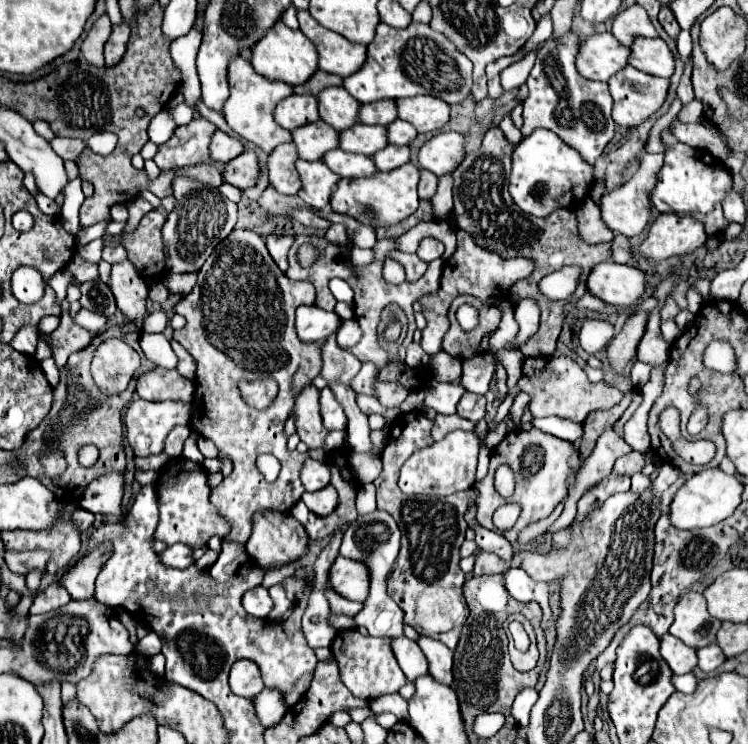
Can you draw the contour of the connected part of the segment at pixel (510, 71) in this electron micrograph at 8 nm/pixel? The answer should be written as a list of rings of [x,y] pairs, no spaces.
[[[531,51],[527,57],[523,57],[521,61],[515,61],[513,65],[509,65],[503,73],[501,73],[501,85],[505,91],[511,91],[511,89],[517,89],[521,87],[525,81],[527,81],[527,75],[535,63],[535,53],[537,51]]]

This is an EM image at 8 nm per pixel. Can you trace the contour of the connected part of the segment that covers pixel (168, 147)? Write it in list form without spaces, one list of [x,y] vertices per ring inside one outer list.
[[[203,117],[191,119],[187,125],[177,127],[169,141],[159,145],[153,161],[161,171],[175,171],[199,163],[223,167],[221,163],[213,161],[209,155],[209,143],[215,131],[217,127],[207,119]]]

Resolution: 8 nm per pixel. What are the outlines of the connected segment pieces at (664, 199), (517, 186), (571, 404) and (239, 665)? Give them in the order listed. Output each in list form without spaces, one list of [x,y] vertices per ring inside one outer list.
[[[667,131],[661,133],[661,139],[667,145],[667,149],[665,149],[665,165],[661,167],[657,175],[657,185],[653,191],[653,205],[661,213],[691,215],[699,219],[705,225],[705,231],[709,235],[715,235],[717,231],[723,233],[729,227],[729,221],[723,217],[723,209],[721,209],[721,203],[731,189],[729,169],[725,169],[725,165],[717,161],[709,151],[693,149],[681,143],[675,135]]]
[[[535,129],[513,151],[513,171],[509,177],[509,193],[511,193],[513,201],[529,215],[547,217],[557,209],[575,209],[589,195],[593,181],[595,181],[593,165],[585,163],[575,149],[571,149],[557,133],[553,133],[549,129]]]
[[[527,357],[521,365],[521,377],[517,381],[517,387],[525,391],[531,397],[529,411],[533,417],[561,417],[561,419],[571,419],[575,423],[583,423],[585,417],[591,411],[597,409],[607,409],[617,405],[623,399],[623,393],[615,389],[613,385],[599,381],[591,383],[583,369],[571,359],[571,357]]]
[[[241,659],[231,667],[229,683],[235,695],[247,697],[247,699],[255,699],[257,693],[261,693],[261,689],[265,687],[257,663],[249,659]]]

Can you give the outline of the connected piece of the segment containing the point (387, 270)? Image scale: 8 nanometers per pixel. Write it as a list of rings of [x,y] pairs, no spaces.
[[[385,259],[385,263],[383,263],[383,277],[387,281],[391,281],[391,283],[397,285],[397,283],[403,283],[405,281],[405,271],[403,271],[403,267],[401,267],[399,261]]]

